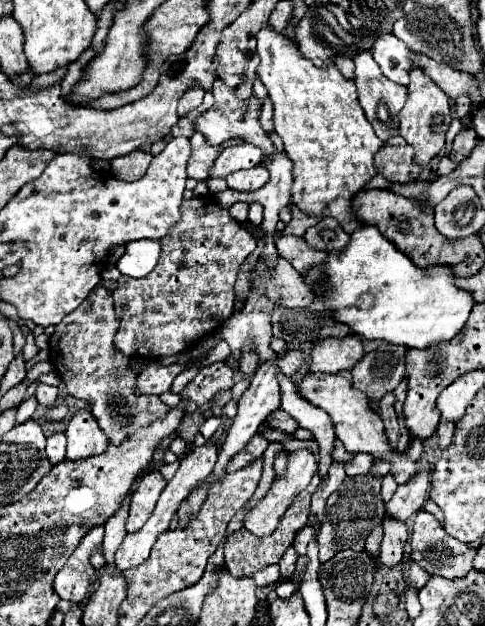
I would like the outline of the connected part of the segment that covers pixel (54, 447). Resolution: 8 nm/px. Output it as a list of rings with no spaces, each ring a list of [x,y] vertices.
[[[62,431],[52,433],[48,437],[48,441],[46,441],[46,455],[48,455],[48,459],[56,465],[62,459],[66,459],[64,453],[66,453],[66,435]]]

